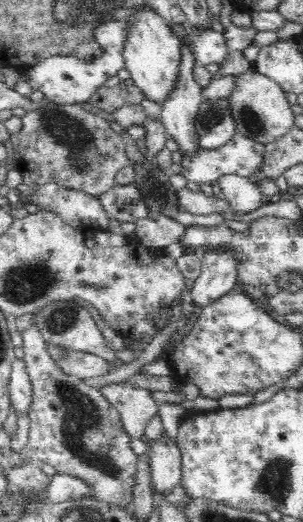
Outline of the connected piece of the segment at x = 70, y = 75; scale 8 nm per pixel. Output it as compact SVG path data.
M121 20L100 24L92 32L95 42L100 44L104 50L99 58L88 61L76 56L51 55L29 68L25 72L25 81L33 90L41 90L46 102L52 101L62 105L88 103L93 94L104 86L109 78L117 75L117 72L125 67L122 52L127 27L128 24Z

